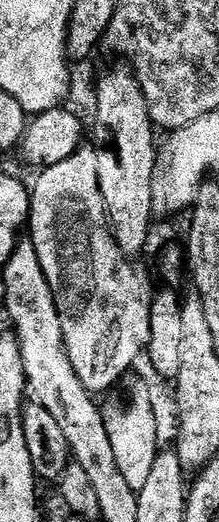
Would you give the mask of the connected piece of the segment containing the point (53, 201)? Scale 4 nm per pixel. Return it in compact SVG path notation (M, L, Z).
M84 146L78 148L72 156L65 158L65 162L57 162L57 166L42 169L39 176L31 188L31 219L29 221L29 238L37 250L37 258L41 258L41 270L45 270L45 278L53 290L53 298L57 302L57 314L61 318L61 334L65 338L65 350L69 354L69 362L73 362L73 370L77 370L77 378L81 378L81 386L89 390L92 394L107 392L147 351L147 343L151 340L151 327L149 318L151 317L151 297L153 287L151 280L147 277L147 272L143 268L134 268L132 261L123 255L119 249L119 244L115 241L115 234L111 230L111 225L107 218L107 207L103 201L103 195L99 189L99 179L97 178L97 154L94 147Z

